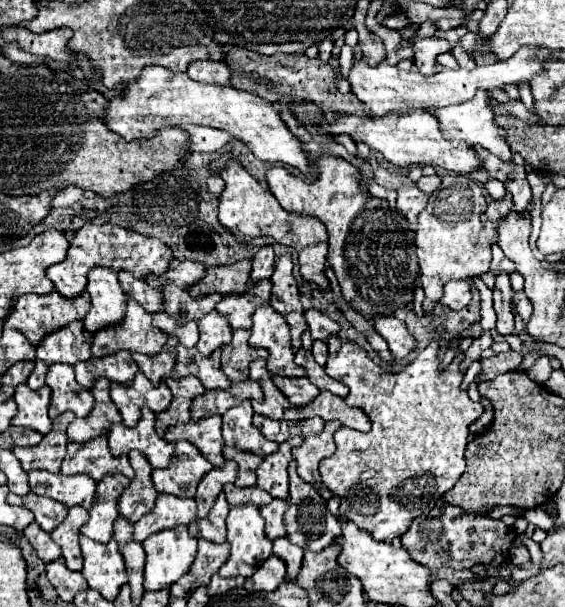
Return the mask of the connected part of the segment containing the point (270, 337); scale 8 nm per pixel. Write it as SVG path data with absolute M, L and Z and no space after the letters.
M259 305L255 309L249 343L253 347L269 349L267 369L271 373L279 373L285 377L305 375L305 369L293 361L287 321L271 305Z

